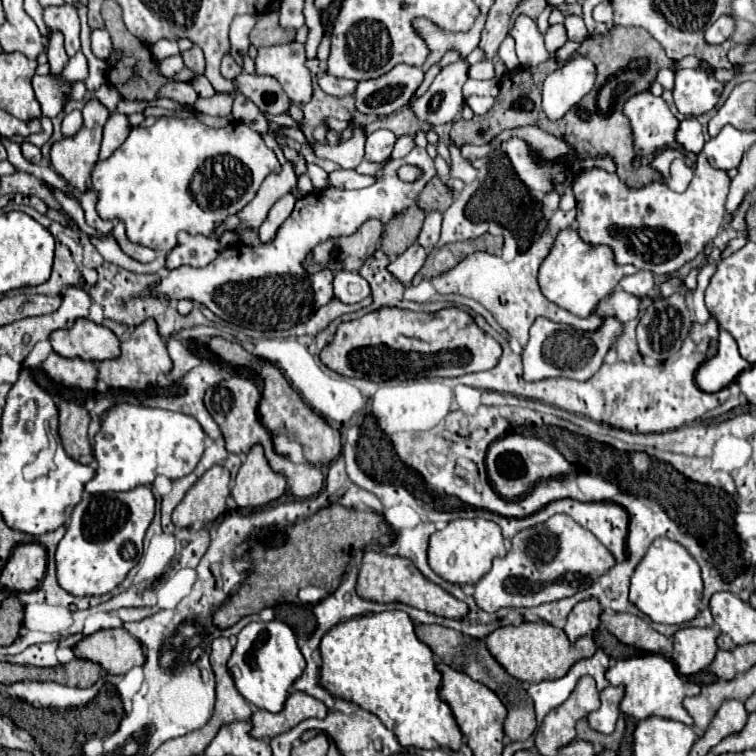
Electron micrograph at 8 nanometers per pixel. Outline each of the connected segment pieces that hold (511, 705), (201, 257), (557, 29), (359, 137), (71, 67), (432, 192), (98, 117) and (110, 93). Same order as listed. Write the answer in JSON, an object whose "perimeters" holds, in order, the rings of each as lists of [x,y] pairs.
{"perimeters":[[[[416,625],[416,635],[420,641],[424,641],[432,651],[434,655],[446,663],[448,667],[456,669],[456,671],[464,671],[466,675],[470,675],[474,681],[478,683],[484,683],[486,687],[490,687],[498,697],[500,701],[506,705],[508,709],[508,717],[506,717],[506,723],[504,723],[504,733],[508,735],[508,739],[512,741],[526,741],[534,729],[536,729],[536,715],[534,715],[534,705],[532,705],[532,699],[528,697],[526,689],[522,687],[522,683],[518,679],[514,679],[486,649],[484,643],[478,643],[454,629],[446,629],[446,627],[440,627],[440,625]]],[[[180,233],[178,245],[166,255],[166,267],[168,269],[176,269],[182,265],[204,267],[210,261],[214,261],[220,251],[222,251],[222,245],[212,237]]],[[[550,25],[546,35],[544,35],[544,41],[546,41],[546,49],[550,53],[556,53],[564,43],[566,43],[566,29],[564,25]]],[[[362,127],[354,131],[352,139],[344,141],[344,143],[338,143],[334,147],[330,145],[316,145],[316,155],[318,157],[326,157],[334,163],[338,163],[342,169],[356,169],[360,163],[362,163],[362,157],[364,157],[364,133],[362,133]]],[[[78,51],[66,65],[66,69],[60,73],[60,77],[68,81],[84,81],[88,77],[88,61],[82,51]]],[[[434,177],[432,181],[428,181],[428,185],[424,187],[426,193],[426,205],[422,207],[426,213],[430,211],[446,211],[452,205],[452,197],[446,185],[442,185],[442,181],[438,177]]],[[[90,99],[84,107],[84,125],[82,129],[74,135],[74,137],[64,137],[62,141],[54,143],[52,145],[52,151],[50,151],[50,165],[54,167],[56,173],[60,173],[68,185],[78,193],[82,195],[86,189],[88,189],[88,179],[90,179],[90,173],[98,161],[98,151],[100,151],[100,141],[102,141],[102,127],[104,123],[108,121],[112,113],[102,105],[98,103],[96,99]]],[[[106,83],[106,93],[104,93],[102,89],[98,89],[98,91],[94,91],[94,97],[96,97],[98,101],[106,103],[110,111],[114,111],[114,109],[116,109],[116,105],[118,105],[118,101],[120,101],[120,95],[118,95],[118,93],[116,93],[116,89],[114,89],[112,85],[108,85],[108,83]]]]}

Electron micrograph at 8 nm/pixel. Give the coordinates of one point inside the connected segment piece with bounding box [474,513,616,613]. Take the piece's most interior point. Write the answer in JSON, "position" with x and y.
{"position":[556,559]}

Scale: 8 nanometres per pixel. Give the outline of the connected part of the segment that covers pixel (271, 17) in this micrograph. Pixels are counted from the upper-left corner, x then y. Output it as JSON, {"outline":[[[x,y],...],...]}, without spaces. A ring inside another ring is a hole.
{"outline":[[[262,13],[258,15],[258,21],[254,29],[250,31],[250,43],[254,47],[270,47],[270,45],[286,45],[294,41],[296,31],[294,29],[282,29],[278,25],[278,13]]]}

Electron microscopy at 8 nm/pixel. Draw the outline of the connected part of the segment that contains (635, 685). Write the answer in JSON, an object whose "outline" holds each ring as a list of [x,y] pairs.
{"outline":[[[644,655],[640,657],[632,657],[632,659],[624,659],[618,661],[614,667],[610,667],[606,671],[606,679],[612,679],[612,685],[624,685],[626,687],[626,695],[620,703],[620,711],[624,715],[630,715],[634,719],[646,719],[652,715],[664,717],[664,719],[674,719],[686,725],[692,725],[692,717],[688,715],[688,711],[684,709],[682,701],[686,697],[694,697],[700,693],[700,687],[696,683],[690,683],[686,677],[682,677],[674,663],[664,659],[662,655]]]}

